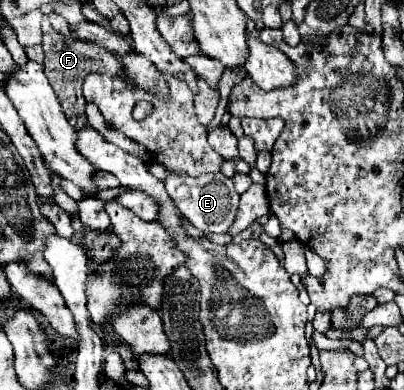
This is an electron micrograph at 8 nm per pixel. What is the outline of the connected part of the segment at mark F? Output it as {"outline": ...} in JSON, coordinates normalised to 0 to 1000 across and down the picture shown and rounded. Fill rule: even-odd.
{"outline":[[[116,51],[106,56],[101,72],[106,72],[106,128],[111,128],[111,174],[116,174],[111,190],[121,200],[121,215],[131,221],[171,318],[181,328],[205,328],[205,323],[215,323],[210,318],[215,313],[210,287],[205,287],[210,282],[210,251],[200,236],[205,200],[220,185],[309,195],[304,169],[285,154],[285,144],[275,133],[250,128],[250,118],[230,118],[230,108],[200,108],[196,97],[181,97],[181,92],[151,92],[146,82],[136,82],[126,72],[126,62]]]}

